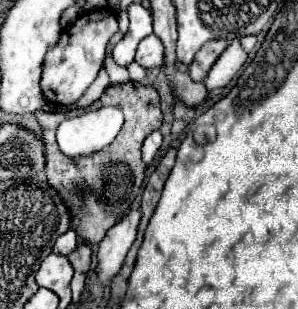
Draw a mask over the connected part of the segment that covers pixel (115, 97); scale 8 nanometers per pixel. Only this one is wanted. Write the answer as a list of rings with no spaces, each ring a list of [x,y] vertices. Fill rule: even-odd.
[[[126,82],[110,86],[102,98],[108,98],[108,106],[118,106],[124,112],[124,124],[112,146],[104,148],[96,156],[82,156],[68,158],[60,152],[56,144],[56,128],[58,124],[50,124],[50,120],[64,120],[60,112],[36,112],[38,122],[44,128],[44,144],[46,144],[46,176],[48,184],[58,192],[64,200],[70,216],[72,226],[78,234],[78,242],[84,244],[98,244],[104,234],[132,208],[134,200],[138,198],[146,164],[142,162],[140,146],[144,138],[158,130],[162,124],[162,112],[158,104],[158,92],[152,86],[144,86],[138,82]],[[104,166],[106,166],[106,180],[104,180]]]

